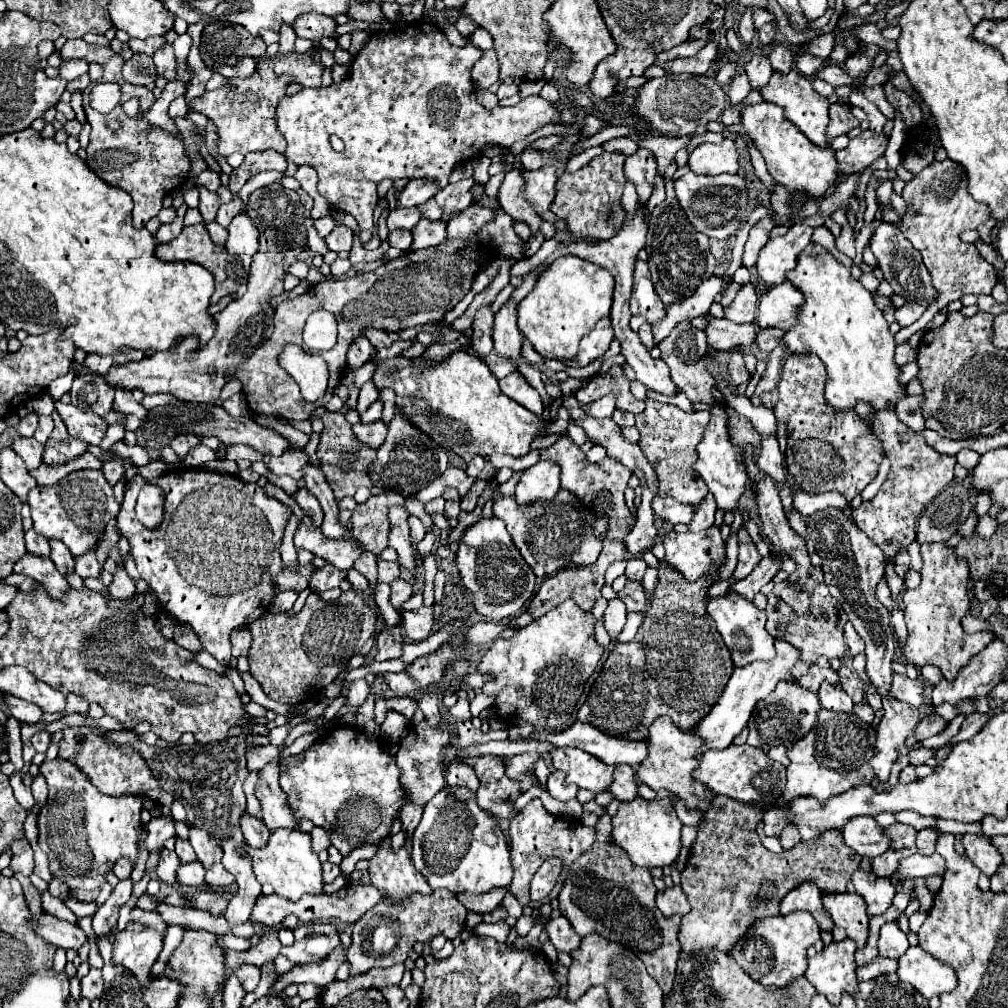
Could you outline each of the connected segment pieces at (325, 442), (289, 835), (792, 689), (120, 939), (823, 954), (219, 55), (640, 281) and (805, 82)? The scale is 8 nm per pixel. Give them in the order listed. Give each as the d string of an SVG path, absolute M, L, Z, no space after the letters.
M342 407L342 411L338 413L322 413L322 421L324 421L324 431L320 435L320 445L318 445L318 459L322 461L322 473L328 481L328 485L334 491L336 501L340 501L342 497L352 497L356 493L358 487L372 487L370 477L366 475L366 467L376 459L376 451L366 447L364 443L360 443L354 435L352 435L352 425L344 419L344 413L348 409Z
M276 829L268 837L268 845L262 849L252 849L244 845L238 849L240 855L248 855L252 859L252 869L256 879L264 885L272 885L276 895L286 897L290 901L300 899L302 895L320 895L322 893L322 867L318 861L318 855L310 847L310 835L302 833L300 829Z
M794 681L778 683L776 689L772 691L772 695L768 695L760 703L756 703L756 707L752 711L752 717L748 721L748 729L750 729L748 743L756 745L756 747L760 747L764 743L790 747L792 741L802 739L814 727L818 709L820 709L818 697L810 689L804 689Z
M130 921L124 931L114 935L114 963L126 967L140 983L148 985L152 981L150 967L162 951L164 935L164 931Z
M852 939L832 941L820 953L816 953L812 947L808 949L808 969L804 977L832 1005L840 1003L844 991L850 995L858 991L854 951L856 943L852 943Z
M216 21L208 23L202 31L200 55L206 65L220 67L226 63L238 63L242 55L260 59L266 55L266 43L244 31L240 25Z
M640 259L636 261L636 269L634 269L634 289L632 289L632 297L630 297L630 311L632 311L632 315L646 317L646 321L650 325L654 325L656 321L660 321L666 315L664 303L660 301L658 293L654 291L648 263L640 261Z
M792 69L788 75L780 75L778 71L774 71L772 79L768 81L768 87L760 87L760 95L764 101L772 101L774 105L780 105L784 109L784 115L788 117L788 121L792 121L812 143L816 143L818 147L830 147L826 143L826 133L824 133L828 127L830 103L828 103L828 99L824 99L816 91L812 91L812 83L808 77L804 77L796 69Z

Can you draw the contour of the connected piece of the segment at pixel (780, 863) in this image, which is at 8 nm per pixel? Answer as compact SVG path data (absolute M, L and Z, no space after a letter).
M716 795L710 803L708 813L698 825L698 835L696 841L690 849L686 867L682 871L682 891L686 893L690 901L690 913L682 917L682 927L680 927L680 945L682 951L692 953L692 951L706 951L710 953L712 949L718 949L722 953L730 953L730 949L746 935L748 927L762 917L774 917L780 913L780 901L782 897L798 887L804 881L814 881L822 893L844 893L846 885L852 877L852 873L860 867L862 857L856 855L846 843L844 837L840 835L842 829L834 831L824 831L820 833L820 839L810 839L810 841L800 841L796 847L790 851L782 853L770 853L762 847L758 835L756 835L756 825L762 819L762 811L754 805L748 803L738 803L734 799L728 799L726 795Z

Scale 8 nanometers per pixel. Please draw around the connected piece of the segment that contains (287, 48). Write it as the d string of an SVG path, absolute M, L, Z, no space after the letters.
M284 25L278 35L280 35L280 53L282 53L282 55L292 53L292 51L294 51L294 39L296 39L294 29L288 27L288 25Z

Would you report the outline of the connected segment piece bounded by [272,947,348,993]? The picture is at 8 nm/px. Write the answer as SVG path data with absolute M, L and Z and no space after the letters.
M334 949L326 959L318 961L318 963L308 963L308 965L300 965L300 967L294 967L290 969L288 973L280 975L280 979L274 983L272 987L272 993L282 993L286 985L290 983L316 983L316 985L322 985L326 987L328 983L332 983L338 967L346 961L346 953L348 949Z

